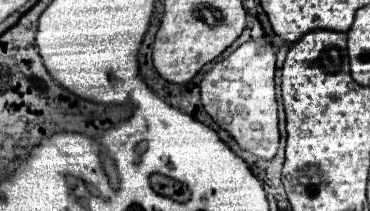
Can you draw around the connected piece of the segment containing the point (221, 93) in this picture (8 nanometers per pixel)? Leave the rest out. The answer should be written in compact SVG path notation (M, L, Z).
M263 37L259 41L249 41L235 49L229 57L215 63L201 79L201 103L221 129L225 129L241 149L261 157L273 159L279 149L279 129L277 129L277 99L275 99L275 51Z

